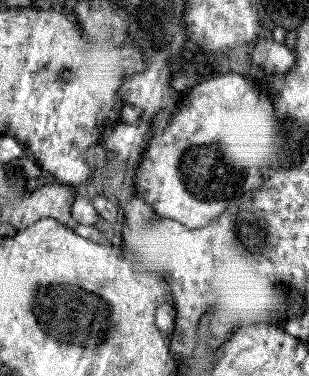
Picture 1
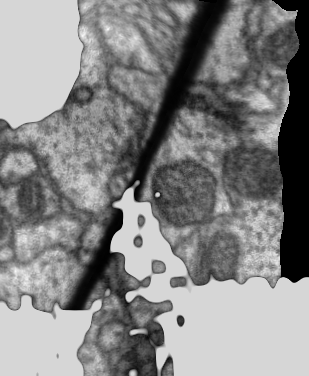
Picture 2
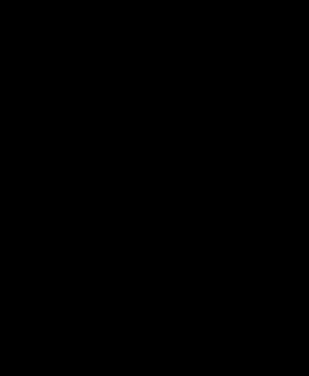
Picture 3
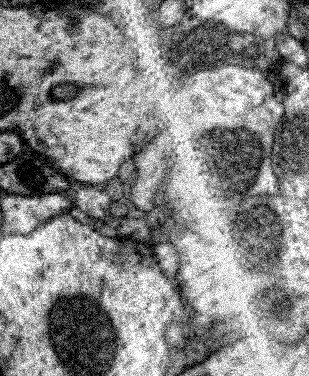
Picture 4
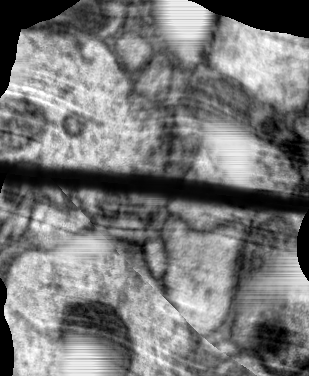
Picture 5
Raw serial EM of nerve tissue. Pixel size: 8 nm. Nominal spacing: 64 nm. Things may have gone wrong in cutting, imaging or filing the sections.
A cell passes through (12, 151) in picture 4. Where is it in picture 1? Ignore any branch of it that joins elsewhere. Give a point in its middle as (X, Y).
(2, 149)

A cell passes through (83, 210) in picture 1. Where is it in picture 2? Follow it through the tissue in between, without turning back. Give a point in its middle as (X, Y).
(95, 237)

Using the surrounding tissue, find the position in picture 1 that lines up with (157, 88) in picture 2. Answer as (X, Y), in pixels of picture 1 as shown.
(137, 45)

